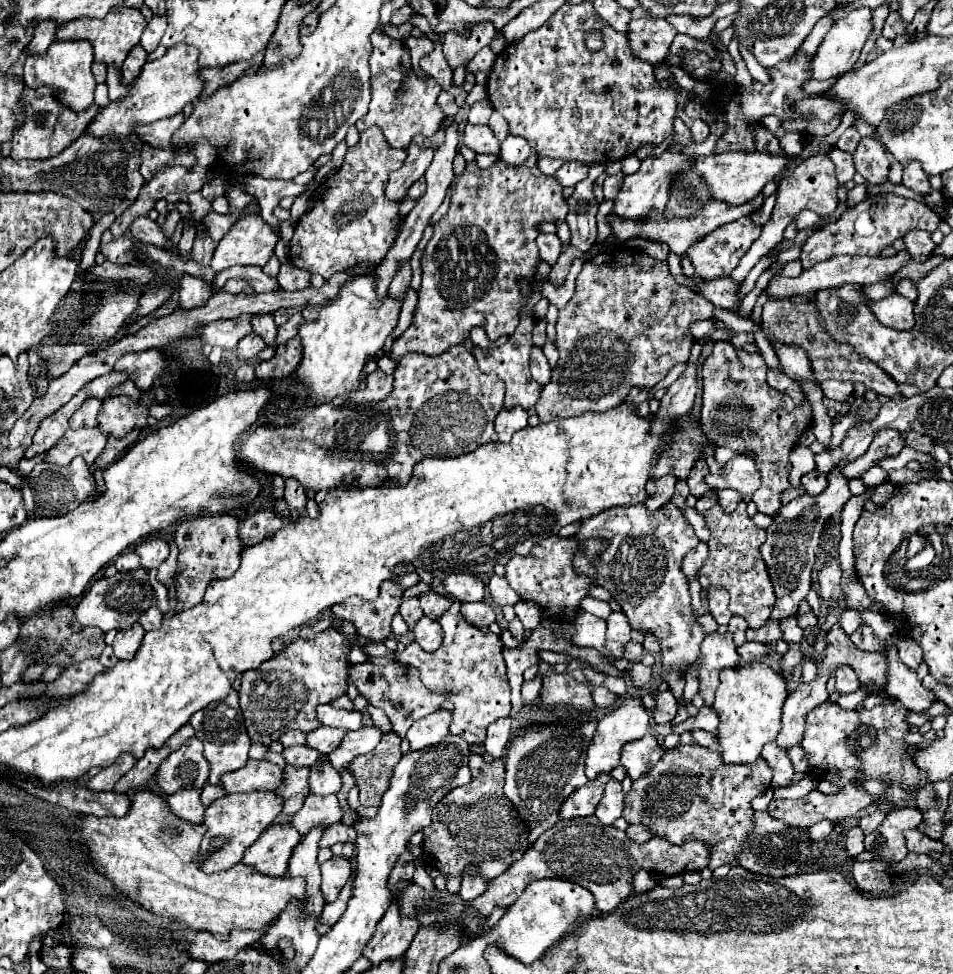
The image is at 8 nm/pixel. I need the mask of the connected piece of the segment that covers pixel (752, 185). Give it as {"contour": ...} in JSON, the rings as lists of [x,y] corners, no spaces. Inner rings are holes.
{"contour":[[[724,152],[724,154],[700,156],[696,160],[696,170],[700,172],[704,184],[708,186],[710,198],[726,202],[730,206],[738,206],[758,196],[766,182],[774,182],[782,174],[786,164],[788,164],[788,154],[772,156],[762,152]]]}

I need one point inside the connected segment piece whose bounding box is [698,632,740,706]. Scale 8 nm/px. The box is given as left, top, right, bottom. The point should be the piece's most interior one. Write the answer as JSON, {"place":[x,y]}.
{"place":[713,649]}

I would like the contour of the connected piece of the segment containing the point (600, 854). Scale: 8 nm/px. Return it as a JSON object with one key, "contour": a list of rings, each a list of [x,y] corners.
{"contour":[[[596,816],[560,820],[558,826],[546,830],[532,848],[514,862],[504,874],[488,882],[484,894],[466,902],[466,910],[476,912],[476,918],[486,918],[494,908],[508,908],[524,892],[526,884],[542,878],[560,878],[576,882],[588,888],[596,898],[600,914],[610,914],[630,894],[630,882],[636,870],[654,870],[656,874],[684,874],[690,870],[702,870],[708,864],[708,846],[704,842],[688,840],[682,846],[672,846],[662,838],[652,838],[646,844],[634,844],[624,832],[614,826],[602,824]]]}

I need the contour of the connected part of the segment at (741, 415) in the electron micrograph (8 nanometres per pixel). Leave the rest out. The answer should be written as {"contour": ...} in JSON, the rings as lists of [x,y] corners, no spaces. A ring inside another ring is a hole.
{"contour":[[[728,340],[716,342],[712,354],[702,364],[704,394],[700,428],[714,448],[724,446],[734,452],[752,452],[752,460],[756,462],[762,480],[762,486],[754,492],[752,500],[760,512],[772,516],[782,506],[780,494],[790,486],[788,454],[812,426],[812,406],[808,398],[796,404],[786,392],[770,388],[766,372],[768,366],[760,352],[734,348]]]}

